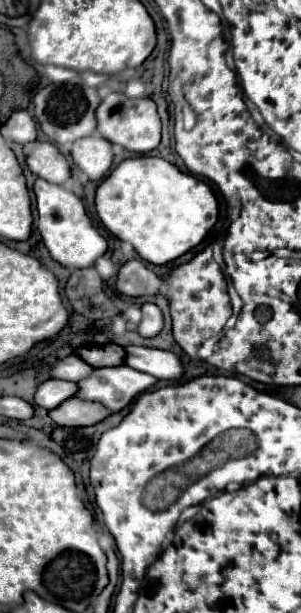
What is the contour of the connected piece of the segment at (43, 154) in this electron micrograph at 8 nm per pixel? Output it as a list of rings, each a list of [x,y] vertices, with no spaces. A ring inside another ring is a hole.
[[[32,142],[24,146],[28,168],[52,184],[64,184],[70,180],[70,164],[50,142]]]

